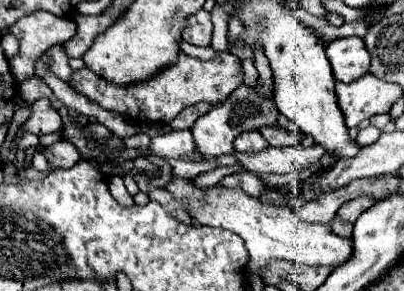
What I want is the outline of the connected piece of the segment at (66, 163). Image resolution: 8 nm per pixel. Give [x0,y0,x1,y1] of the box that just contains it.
[43,141,81,169]

